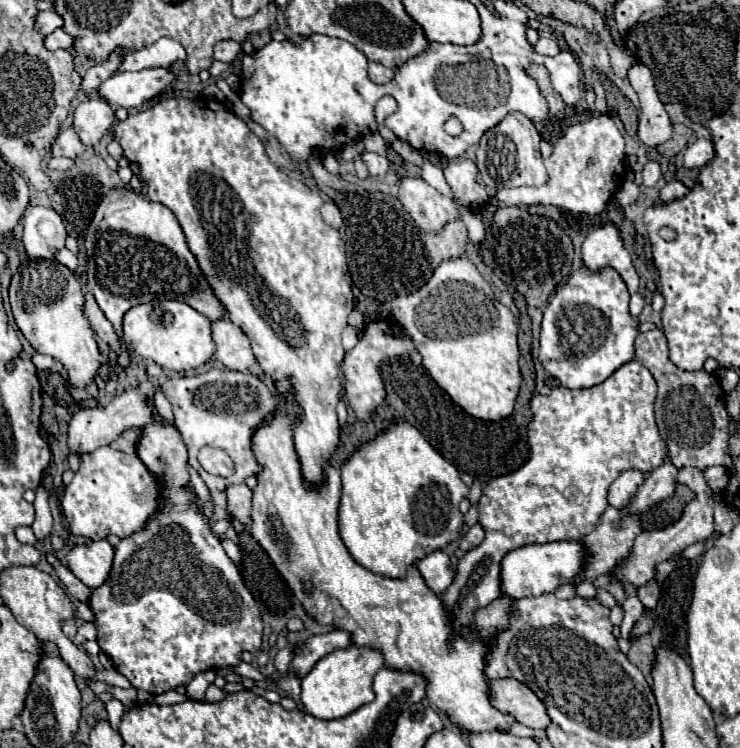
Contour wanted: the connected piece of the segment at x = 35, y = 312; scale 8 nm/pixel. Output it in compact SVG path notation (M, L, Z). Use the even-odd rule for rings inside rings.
M22 259L10 283L10 307L14 321L28 343L54 357L68 371L72 387L88 387L102 365L102 355L94 339L94 329L84 315L82 285L74 273L56 259Z

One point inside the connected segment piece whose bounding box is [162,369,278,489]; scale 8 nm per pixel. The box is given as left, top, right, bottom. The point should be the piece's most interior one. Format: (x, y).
(221, 408)

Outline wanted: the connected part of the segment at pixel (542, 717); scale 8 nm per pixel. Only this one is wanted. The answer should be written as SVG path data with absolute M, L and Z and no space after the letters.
M494 679L490 681L490 699L492 705L504 713L512 713L518 723L544 731L550 725L544 703L516 679Z

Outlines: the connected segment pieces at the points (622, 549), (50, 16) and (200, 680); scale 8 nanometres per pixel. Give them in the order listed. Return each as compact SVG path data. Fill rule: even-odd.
M608 507L608 509L604 511L604 515L602 515L602 519L600 519L600 525L596 527L596 531L592 531L592 533L586 535L586 537L582 537L582 541L584 541L586 549L588 549L588 553L590 553L590 555L588 555L588 561L586 561L586 569L584 569L584 573L580 575L580 579L576 581L576 583L578 583L576 593L578 593L582 599L590 601L590 599L596 597L596 589L594 589L594 585L592 585L594 577L596 577L596 575L606 575L606 573L610 573L612 567L614 567L620 559L624 559L626 555L630 555L632 543L634 543L634 539L636 539L636 535L638 535L640 531L642 531L642 527L640 527L640 513L622 513L622 511L614 509L614 507Z
M42 11L36 19L36 29L42 33L42 35L50 35L54 29L62 27L62 17L54 11Z
M204 671L202 675L196 675L188 685L186 685L186 695L190 699L196 699L196 701L202 701L204 699L204 693L206 693L206 687L210 683L214 683L216 679L216 673L214 671Z

